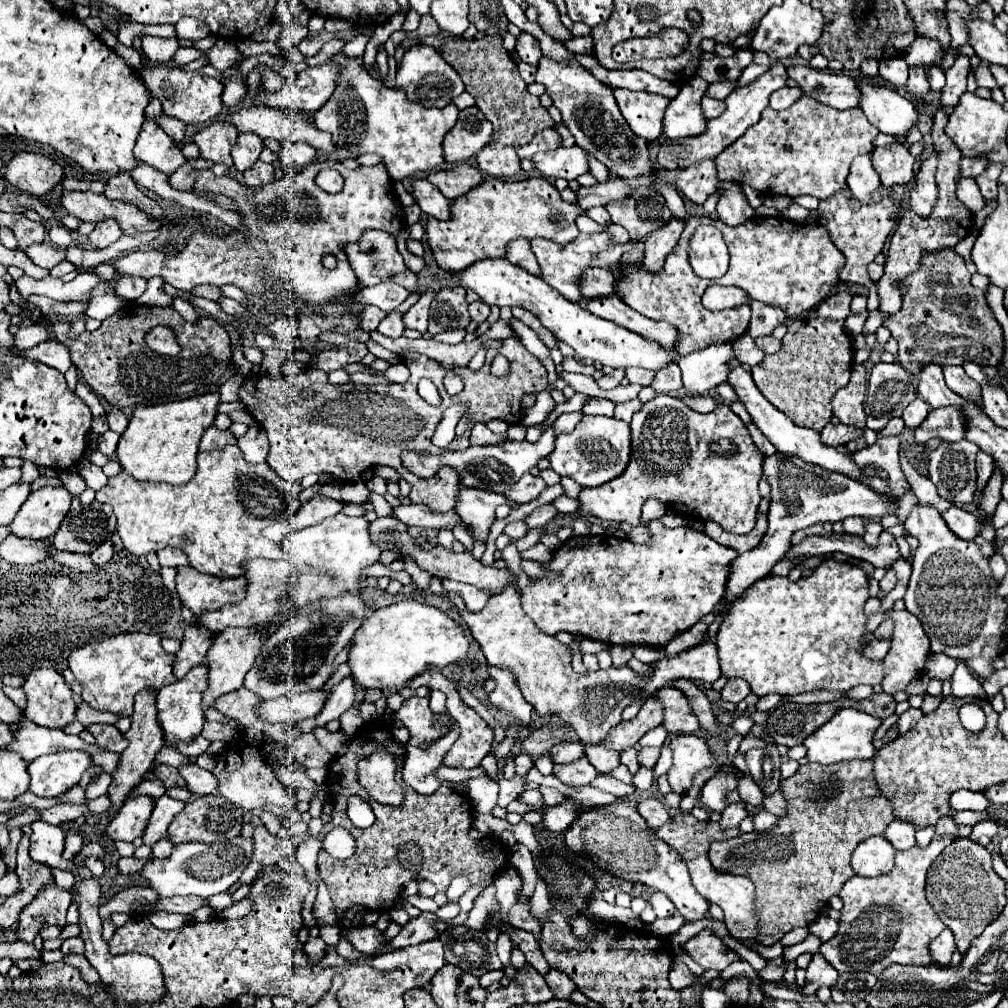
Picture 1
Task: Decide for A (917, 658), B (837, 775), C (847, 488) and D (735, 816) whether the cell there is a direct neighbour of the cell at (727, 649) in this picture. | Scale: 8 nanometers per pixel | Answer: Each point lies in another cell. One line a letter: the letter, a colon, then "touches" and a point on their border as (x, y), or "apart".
A: touches (882, 672)
B: apart
C: touches (748, 587)
D: apart

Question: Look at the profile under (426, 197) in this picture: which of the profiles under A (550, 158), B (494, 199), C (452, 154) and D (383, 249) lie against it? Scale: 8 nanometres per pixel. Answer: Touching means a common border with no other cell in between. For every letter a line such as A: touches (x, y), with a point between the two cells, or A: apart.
A: apart
B: touches (443, 219)
C: apart
D: apart

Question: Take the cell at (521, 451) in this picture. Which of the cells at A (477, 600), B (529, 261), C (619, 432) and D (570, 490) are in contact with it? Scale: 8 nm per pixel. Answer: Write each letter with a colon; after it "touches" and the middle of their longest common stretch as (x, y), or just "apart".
A: apart
B: apart
C: touches (552, 448)
D: apart

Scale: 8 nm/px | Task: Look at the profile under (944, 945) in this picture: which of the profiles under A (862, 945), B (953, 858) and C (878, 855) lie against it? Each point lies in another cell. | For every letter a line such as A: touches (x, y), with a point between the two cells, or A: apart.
A: touches (930, 942)
B: touches (952, 935)
C: apart

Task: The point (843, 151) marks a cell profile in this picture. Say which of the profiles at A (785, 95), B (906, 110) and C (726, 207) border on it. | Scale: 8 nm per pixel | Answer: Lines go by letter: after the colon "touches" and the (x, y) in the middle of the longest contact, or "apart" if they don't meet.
A: touches (787, 107)
B: touches (868, 119)
C: touches (731, 180)

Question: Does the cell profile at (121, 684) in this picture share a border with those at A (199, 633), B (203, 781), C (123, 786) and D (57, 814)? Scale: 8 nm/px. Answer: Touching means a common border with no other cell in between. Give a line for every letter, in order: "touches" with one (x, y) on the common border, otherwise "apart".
A: touches (172, 667)
B: apart
C: touches (136, 694)
D: apart

